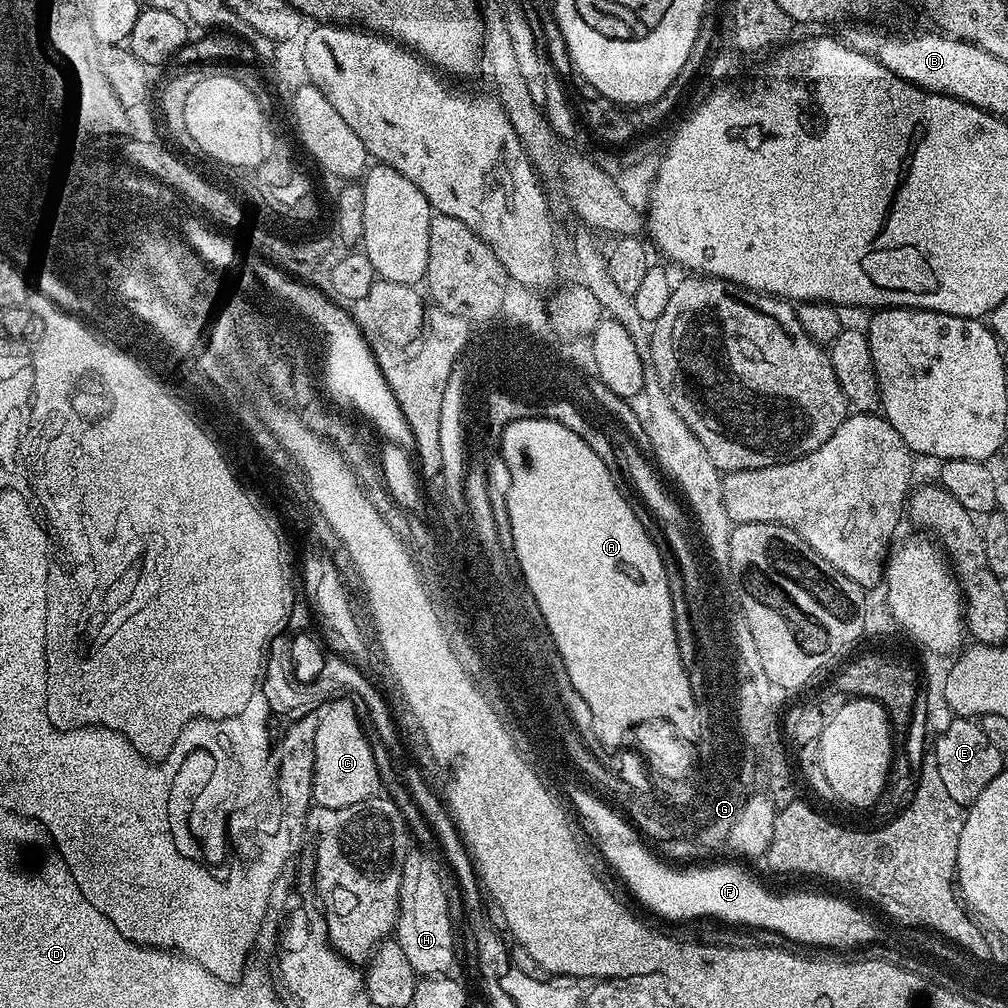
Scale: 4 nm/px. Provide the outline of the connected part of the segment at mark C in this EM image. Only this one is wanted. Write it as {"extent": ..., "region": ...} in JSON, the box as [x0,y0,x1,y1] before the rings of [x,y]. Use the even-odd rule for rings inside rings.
{"extent":[312,698,381,810],"region":[[[348,698],[325,699],[314,717],[312,798],[317,808],[338,810],[342,806],[354,806],[354,802],[366,802],[366,798],[381,791],[376,752],[364,733],[359,710],[351,703],[355,704]]]}

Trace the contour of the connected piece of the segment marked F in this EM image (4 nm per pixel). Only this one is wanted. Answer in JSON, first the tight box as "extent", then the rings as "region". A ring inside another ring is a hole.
{"extent":[607,843,873,947],"region":[[[647,843],[640,844],[622,844],[626,846],[626,850],[630,850],[630,858],[614,858],[614,862],[607,864],[607,867],[611,869],[613,873],[617,873],[624,879],[624,884],[631,895],[636,896],[641,905],[645,904],[647,900],[652,900],[654,904],[651,906],[668,906],[668,912],[663,917],[665,921],[674,922],[675,920],[700,920],[703,916],[709,916],[712,920],[721,920],[724,924],[741,924],[744,928],[765,928],[768,932],[777,932],[780,936],[785,936],[788,940],[793,940],[793,945],[805,946],[805,945],[820,945],[822,947],[830,947],[831,944],[855,944],[856,941],[869,940],[873,936],[872,926],[864,920],[863,916],[855,909],[856,904],[853,901],[839,900],[836,896],[823,896],[820,892],[771,892],[764,884],[759,884],[750,873],[744,868],[739,868],[741,866],[736,862],[712,862],[707,866],[709,868],[702,868],[706,866],[673,866],[671,863],[665,862]]]}

